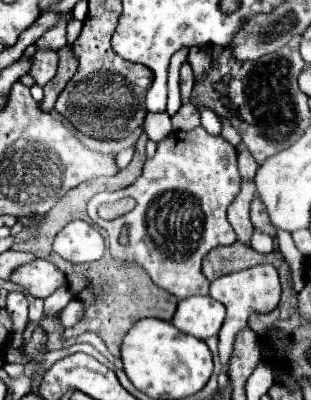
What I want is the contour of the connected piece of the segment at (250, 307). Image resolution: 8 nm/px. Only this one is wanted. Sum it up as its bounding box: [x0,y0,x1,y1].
[209,265,281,369]

